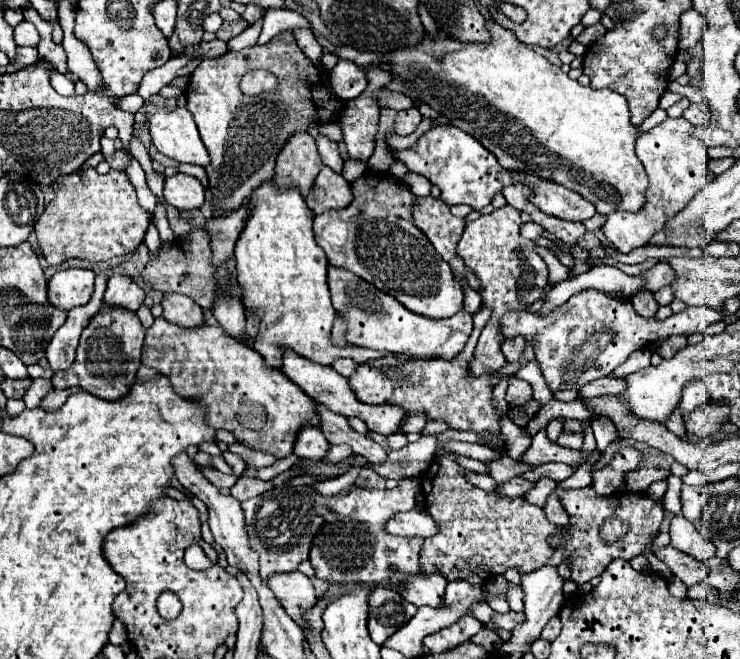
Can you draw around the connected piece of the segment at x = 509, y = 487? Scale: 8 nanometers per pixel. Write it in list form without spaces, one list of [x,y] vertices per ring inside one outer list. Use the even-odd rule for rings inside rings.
[[[512,478],[510,482],[502,482],[502,484],[498,482],[496,484],[496,490],[500,494],[506,494],[506,496],[526,496],[526,492],[532,488],[534,488],[534,484],[524,480],[524,478]]]

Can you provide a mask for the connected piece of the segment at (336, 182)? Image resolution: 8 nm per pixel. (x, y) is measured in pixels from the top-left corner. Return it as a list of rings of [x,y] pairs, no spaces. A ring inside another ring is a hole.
[[[324,166],[316,178],[312,192],[306,198],[308,208],[314,214],[322,214],[326,210],[342,210],[352,202],[350,184],[328,166]]]

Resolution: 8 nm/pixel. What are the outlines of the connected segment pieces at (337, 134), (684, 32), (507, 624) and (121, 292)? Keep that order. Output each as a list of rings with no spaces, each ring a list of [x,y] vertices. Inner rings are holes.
[[[332,122],[332,124],[322,124],[318,130],[320,130],[320,134],[324,134],[326,138],[330,138],[332,142],[340,142],[340,140],[342,140],[342,130],[340,130],[340,126],[338,126],[336,122]]]
[[[690,8],[680,16],[680,50],[690,50],[694,48],[706,28],[706,18],[702,18],[702,14],[698,14],[698,10]]]
[[[506,612],[506,614],[494,614],[490,624],[484,624],[486,628],[502,628],[502,630],[512,630],[516,624],[524,622],[524,614],[522,612]]]
[[[116,272],[108,280],[108,288],[104,294],[104,304],[108,306],[124,306],[130,312],[136,312],[144,302],[144,290],[134,282],[132,276],[124,272]]]

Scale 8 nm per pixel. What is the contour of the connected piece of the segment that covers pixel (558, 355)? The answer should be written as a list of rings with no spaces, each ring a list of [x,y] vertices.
[[[582,290],[574,294],[562,308],[554,310],[550,316],[540,316],[528,311],[512,310],[502,316],[502,334],[506,336],[524,336],[534,340],[536,362],[546,378],[546,384],[552,392],[556,390],[580,390],[584,384],[610,376],[614,368],[624,364],[628,356],[640,348],[644,342],[656,342],[672,334],[690,336],[694,332],[704,333],[706,328],[724,316],[708,306],[684,308],[680,314],[672,314],[664,322],[654,318],[642,318],[634,312],[632,304],[616,302],[598,290]]]

